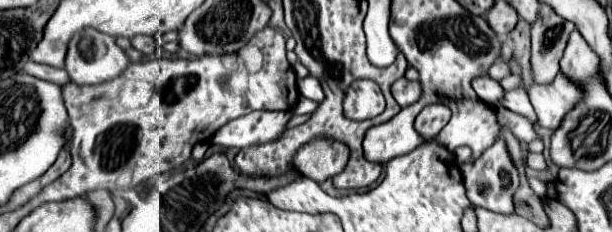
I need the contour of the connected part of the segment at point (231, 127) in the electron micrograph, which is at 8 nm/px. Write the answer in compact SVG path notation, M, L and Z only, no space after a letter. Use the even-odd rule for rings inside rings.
M255 111L243 115L235 121L229 121L219 129L213 137L215 145L245 149L251 145L265 145L279 141L281 133L285 133L293 111Z

